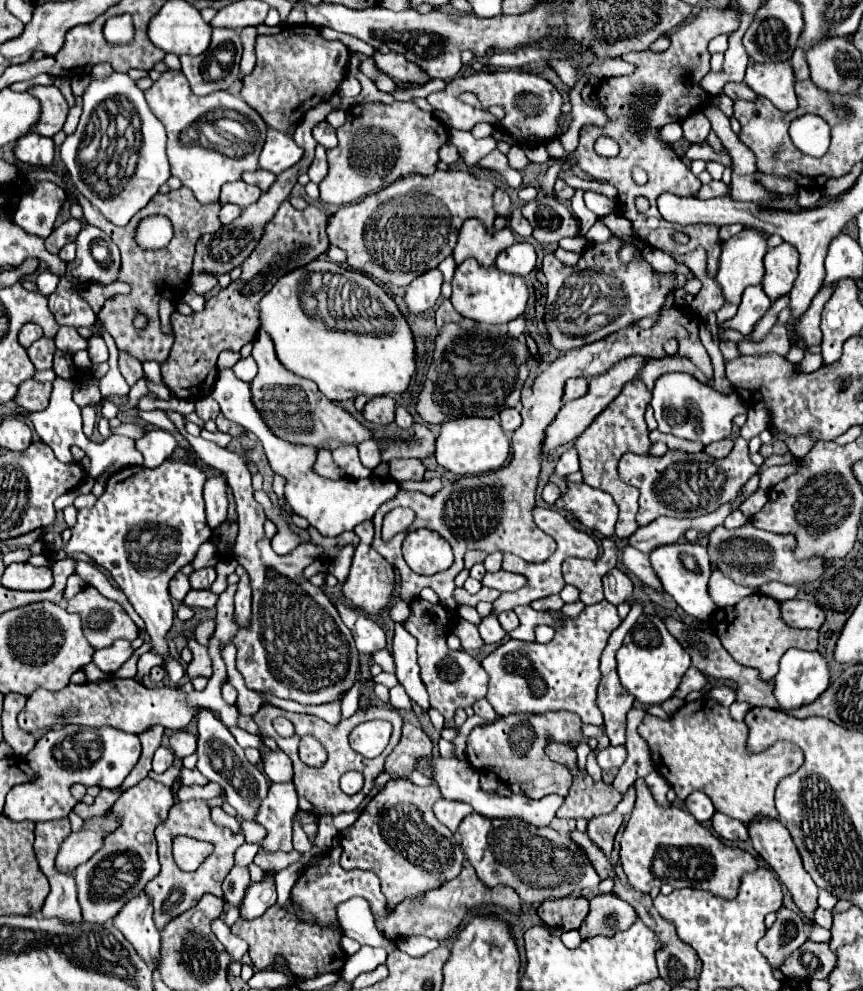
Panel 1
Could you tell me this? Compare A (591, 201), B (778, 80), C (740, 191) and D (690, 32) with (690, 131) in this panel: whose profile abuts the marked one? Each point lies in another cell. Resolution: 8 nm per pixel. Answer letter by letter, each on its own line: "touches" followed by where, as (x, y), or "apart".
A: apart
B: apart
C: touches (707, 119)
D: touches (691, 114)

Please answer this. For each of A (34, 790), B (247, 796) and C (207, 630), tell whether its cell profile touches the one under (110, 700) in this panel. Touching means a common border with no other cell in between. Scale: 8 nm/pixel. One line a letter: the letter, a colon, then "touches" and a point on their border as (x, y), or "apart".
A: touches (101, 726)
B: touches (203, 708)
C: touches (214, 631)

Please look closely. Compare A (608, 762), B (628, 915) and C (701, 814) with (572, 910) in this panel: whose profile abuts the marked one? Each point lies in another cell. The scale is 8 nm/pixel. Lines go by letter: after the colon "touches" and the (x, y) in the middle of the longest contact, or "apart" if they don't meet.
A: apart
B: touches (586, 915)
C: apart

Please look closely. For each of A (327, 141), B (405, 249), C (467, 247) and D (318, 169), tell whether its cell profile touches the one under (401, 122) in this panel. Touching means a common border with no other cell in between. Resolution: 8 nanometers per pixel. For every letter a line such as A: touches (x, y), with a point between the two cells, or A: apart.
A: touches (337, 140)
B: touches (389, 185)
C: apart
D: touches (328, 168)

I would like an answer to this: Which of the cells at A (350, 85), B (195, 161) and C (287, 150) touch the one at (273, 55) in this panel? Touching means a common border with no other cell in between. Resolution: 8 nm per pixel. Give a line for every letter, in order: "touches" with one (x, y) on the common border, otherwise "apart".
A: touches (340, 83)
B: touches (253, 109)
C: touches (281, 131)

